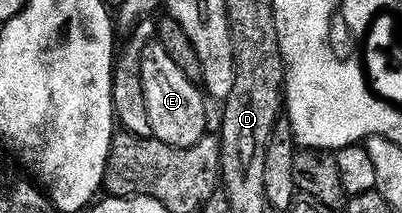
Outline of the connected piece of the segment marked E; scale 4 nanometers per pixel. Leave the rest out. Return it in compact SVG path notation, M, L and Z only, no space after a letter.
M150 44L144 48L139 77L148 105L149 124L153 137L178 150L188 150L208 133L207 102L203 94L191 83L191 78L175 63L175 58L163 46Z

